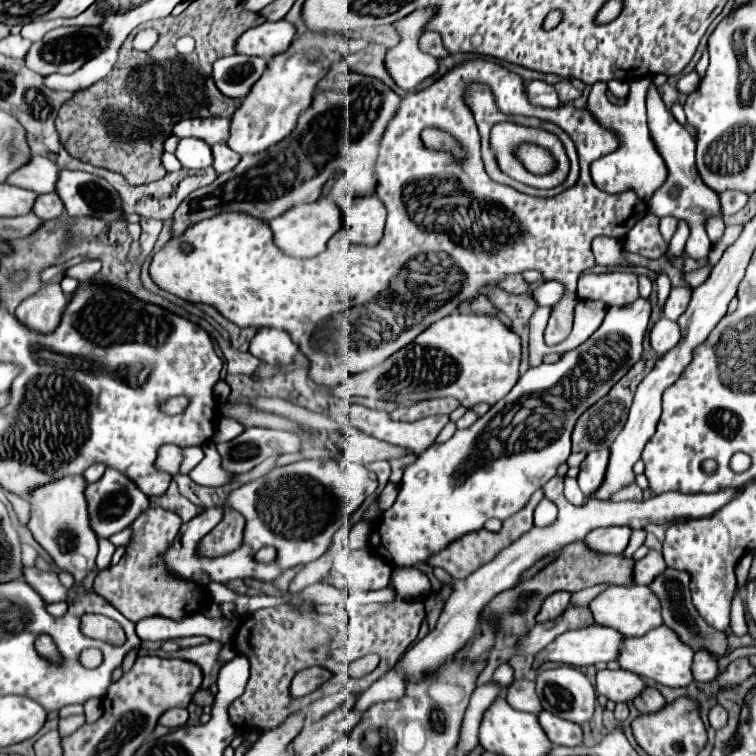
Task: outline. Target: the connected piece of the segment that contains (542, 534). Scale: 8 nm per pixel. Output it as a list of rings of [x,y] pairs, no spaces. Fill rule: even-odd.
[[[553,477],[543,489],[545,489],[545,497],[553,499],[555,505],[559,507],[559,517],[555,519],[555,523],[551,523],[549,527],[529,529],[513,545],[505,547],[493,561],[489,561],[487,565],[483,565],[469,577],[453,579],[453,593],[447,599],[447,603],[443,605],[437,627],[427,637],[417,641],[393,667],[397,673],[403,675],[405,683],[417,683],[444,665],[449,665],[451,661],[457,661],[463,667],[469,665],[469,659],[461,657],[461,653],[471,645],[473,637],[477,635],[481,605],[485,605],[485,601],[489,601],[497,593],[517,585],[521,575],[525,571],[529,571],[537,561],[545,559],[547,555],[559,553],[569,543],[581,541],[585,537],[585,533],[589,533],[597,527],[629,527],[629,529],[637,531],[637,529],[645,529],[649,523],[673,523],[677,519],[707,517],[709,513],[717,513],[723,505],[733,501],[741,491],[741,489],[729,487],[729,489],[721,489],[715,493],[663,493],[663,495],[655,495],[649,501],[639,501],[639,503],[637,501],[615,503],[615,501],[595,501],[593,499],[581,507],[575,507],[569,501],[565,501],[565,497],[563,497],[563,479],[561,477]]]

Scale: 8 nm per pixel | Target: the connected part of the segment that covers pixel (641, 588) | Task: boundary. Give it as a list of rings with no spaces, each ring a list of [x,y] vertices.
[[[613,585],[607,591],[603,591],[601,595],[597,595],[589,603],[589,607],[595,617],[595,623],[613,627],[613,629],[621,631],[625,637],[641,637],[647,631],[663,625],[661,601],[647,585],[621,585],[621,587]]]

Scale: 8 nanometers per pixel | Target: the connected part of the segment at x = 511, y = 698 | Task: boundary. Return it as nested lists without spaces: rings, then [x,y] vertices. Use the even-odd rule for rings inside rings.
[[[515,679],[509,685],[507,703],[513,709],[517,709],[517,711],[527,711],[527,713],[533,713],[533,715],[539,715],[541,709],[543,709],[541,701],[537,697],[533,681],[519,681],[519,679]]]

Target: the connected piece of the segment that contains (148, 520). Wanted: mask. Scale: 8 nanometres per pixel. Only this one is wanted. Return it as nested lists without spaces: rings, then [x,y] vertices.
[[[149,507],[145,513],[141,513],[137,517],[137,521],[133,521],[129,525],[133,535],[131,535],[131,541],[127,543],[125,557],[121,557],[121,561],[117,565],[113,565],[105,571],[99,571],[99,575],[95,577],[95,593],[105,597],[129,621],[137,623],[151,615],[179,619],[179,617],[199,613],[209,607],[211,597],[209,597],[207,589],[203,595],[203,589],[199,585],[179,581],[167,573],[165,565],[155,565],[159,553],[163,553],[167,549],[167,545],[171,545],[171,541],[179,533],[181,523],[183,523],[181,517],[173,511],[167,511],[161,507]]]

